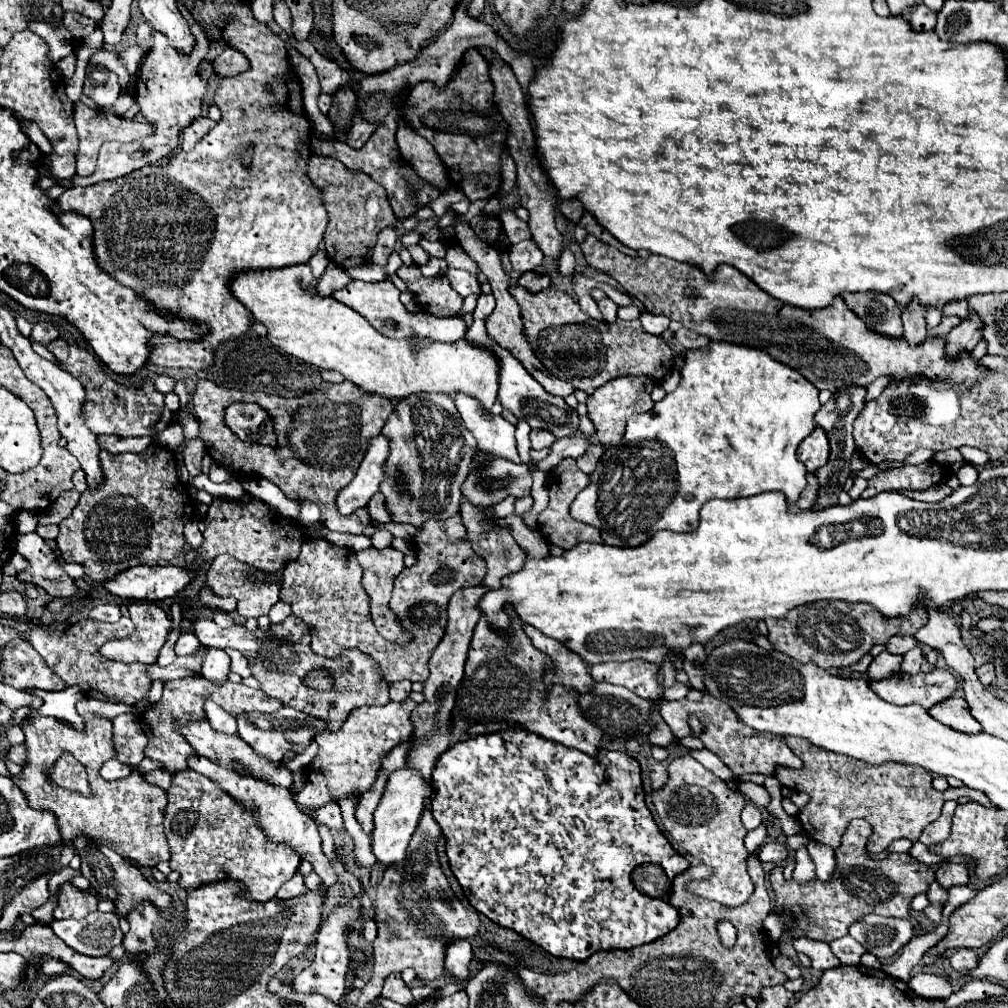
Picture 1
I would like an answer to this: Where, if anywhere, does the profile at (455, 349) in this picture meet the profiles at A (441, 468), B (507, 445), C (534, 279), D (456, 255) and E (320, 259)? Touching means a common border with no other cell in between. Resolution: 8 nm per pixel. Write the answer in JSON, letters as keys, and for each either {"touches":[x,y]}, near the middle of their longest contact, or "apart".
{"A":{"touches":[422,391]},"B":{"touches":[474,397]},"C":"apart","D":"apart","E":{"touches":[312,272]}}

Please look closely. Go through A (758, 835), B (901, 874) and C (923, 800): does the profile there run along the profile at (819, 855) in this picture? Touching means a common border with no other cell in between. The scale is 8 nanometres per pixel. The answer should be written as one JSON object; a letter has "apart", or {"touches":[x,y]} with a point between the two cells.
{"A":"apart","B":{"touches":[833,871]},"C":{"touches":[823,844]}}

